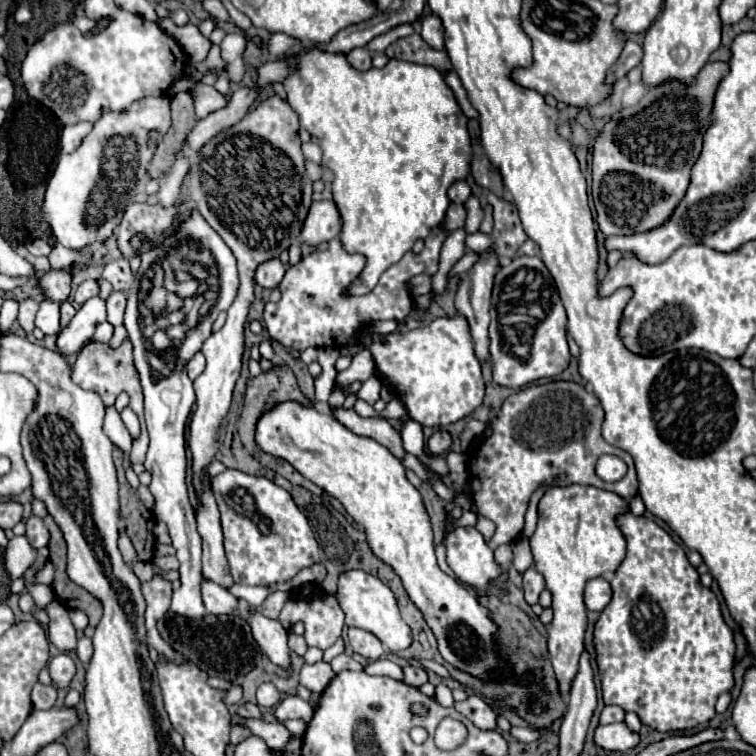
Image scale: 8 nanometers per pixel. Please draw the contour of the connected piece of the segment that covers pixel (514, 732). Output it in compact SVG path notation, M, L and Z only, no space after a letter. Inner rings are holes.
M512 727L512 729L510 729L510 735L512 735L514 739L518 739L518 741L524 741L524 743L540 737L538 731L532 731L532 729L528 729L528 727Z

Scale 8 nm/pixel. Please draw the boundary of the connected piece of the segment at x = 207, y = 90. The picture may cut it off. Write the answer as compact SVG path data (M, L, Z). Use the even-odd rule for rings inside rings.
M196 83L192 89L192 97L196 105L196 119L204 119L212 111L218 111L228 105L228 99L206 83Z

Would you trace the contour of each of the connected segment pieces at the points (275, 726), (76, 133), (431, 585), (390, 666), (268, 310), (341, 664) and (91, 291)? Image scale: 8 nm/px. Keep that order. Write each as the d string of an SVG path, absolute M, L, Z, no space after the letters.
M234 715L234 721L242 721L244 725L248 725L250 731L254 735L258 735L260 739L264 739L266 745L272 747L272 749L278 749L278 751L286 751L288 749L288 751L294 751L294 753L298 753L298 749L300 749L300 741L292 741L292 743L288 741L290 733L288 733L288 729L282 723L246 721L246 719L238 717L238 715Z
M76 123L76 125L64 127L64 131L62 131L62 147L64 147L64 151L72 153L90 131L92 131L92 123Z
M286 401L266 411L258 421L256 441L260 449L288 461L300 475L304 475L314 485L318 485L320 489L336 497L344 505L348 515L358 525L364 527L372 553L382 563L390 565L394 573L402 579L402 585L410 601L420 609L428 627L432 629L438 641L438 651L446 663L454 665L464 673L470 673L480 681L492 683L492 681L506 681L514 677L514 669L510 667L508 661L500 659L500 649L494 643L494 637L498 635L498 625L490 617L490 611L484 605L480 605L478 599L468 589L464 589L456 579L452 579L438 567L434 555L434 541L432 541L434 539L432 523L422 503L422 497L418 489L406 479L404 465L384 445L368 437L358 437L350 429L346 429L340 421L336 421L332 415L324 415L314 407L304 407L296 401Z
M378 659L378 661L372 661L364 667L364 673L368 675L386 675L386 677L392 677L392 679L402 679L402 669L400 665L396 665L394 661L390 659Z
M450 203L446 217L444 217L444 227L434 227L428 239L424 241L424 251L420 255L406 253L402 261L392 265L382 277L376 289L368 295L362 297L344 297L342 291L358 273L364 269L364 257L362 255L352 255L352 253L342 253L342 245L338 245L338 239L330 241L326 251L312 251L306 255L300 263L292 265L282 283L282 299L278 303L266 303L264 307L264 323L268 329L268 335L282 343L288 349L304 351L308 347L344 347L354 339L354 333L364 329L372 321L402 321L414 305L412 293L408 289L408 279L420 273L430 273L434 275L438 271L438 255L442 249L444 239L448 237L450 231L464 227L466 221L466 209L464 205Z
M338 655L338 657L334 657L332 659L332 671L334 673L342 673L342 671L360 671L362 669L362 665L358 663L358 661L354 661L352 657L348 657L348 655Z
M88 279L88 281L84 281L84 283L78 285L76 295L74 295L74 303L82 305L86 299L96 297L96 295L98 295L98 283L94 279Z

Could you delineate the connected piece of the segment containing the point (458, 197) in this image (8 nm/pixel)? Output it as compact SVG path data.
M456 181L450 189L448 189L448 197L450 201L466 201L470 197L470 187L466 181Z

